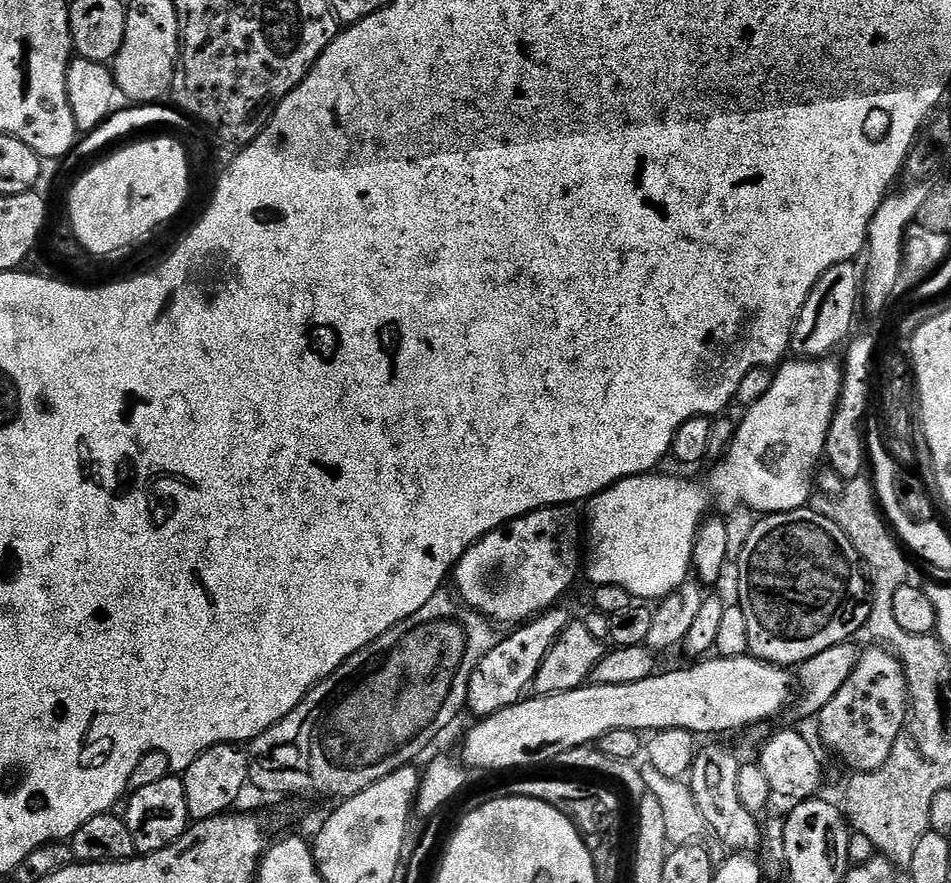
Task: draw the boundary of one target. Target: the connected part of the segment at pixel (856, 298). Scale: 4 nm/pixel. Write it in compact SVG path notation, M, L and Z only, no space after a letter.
M850 260L838 262L838 266L830 266L830 270L826 270L818 282L814 282L814 290L810 290L810 298L806 298L792 331L790 352L793 357L823 360L831 357L832 351L836 347L839 349L853 335L856 307L862 304L862 272L856 266Z

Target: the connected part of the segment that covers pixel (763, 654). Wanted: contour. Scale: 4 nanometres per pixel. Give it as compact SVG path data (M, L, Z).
M810 506L790 510L789 512L774 512L765 515L752 528L752 533L744 540L744 549L740 552L740 608L744 611L744 632L748 635L747 651L758 660L765 660L767 664L781 666L799 666L804 664L814 654L822 654L822 650L830 650L830 646L849 643L856 631L863 629L870 618L872 609L872 589L869 577L860 562L860 556L850 546L850 538L842 534L842 530L830 518L818 514Z

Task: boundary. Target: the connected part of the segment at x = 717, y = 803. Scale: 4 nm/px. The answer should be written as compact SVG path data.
M708 744L699 749L692 763L690 787L694 794L694 802L698 802L698 810L702 810L702 818L706 818L708 831L717 836L726 847L732 848L736 854L752 854L762 844L762 824L757 813L746 810L742 806L742 798L738 798L738 770L742 760L728 748L720 744Z

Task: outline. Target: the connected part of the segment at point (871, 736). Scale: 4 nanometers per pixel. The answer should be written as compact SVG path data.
M872 646L876 648L864 648L858 658L858 664L854 666L854 674L846 678L842 690L826 702L826 706L820 711L818 723L820 723L820 740L841 760L849 764L853 773L873 772L881 768L890 758L894 750L894 742L898 742L898 734L908 717L908 687L904 671L900 665L900 659L887 647Z

